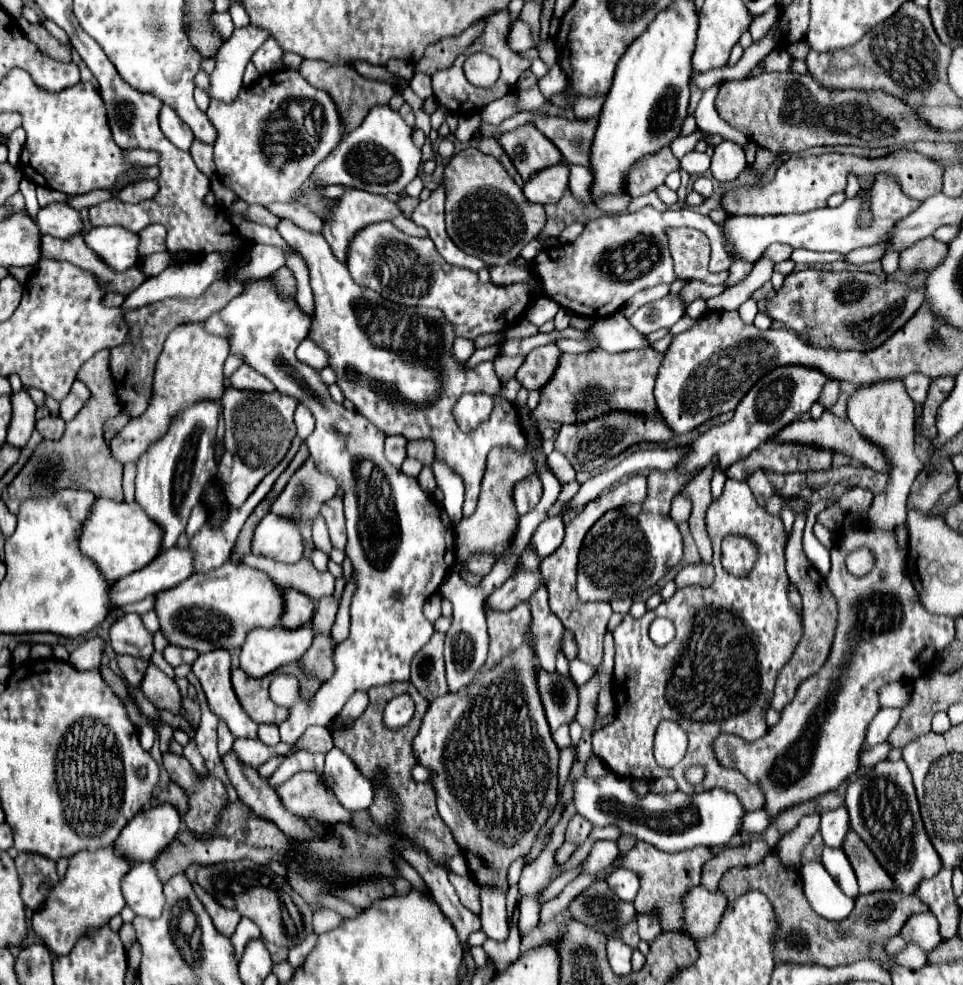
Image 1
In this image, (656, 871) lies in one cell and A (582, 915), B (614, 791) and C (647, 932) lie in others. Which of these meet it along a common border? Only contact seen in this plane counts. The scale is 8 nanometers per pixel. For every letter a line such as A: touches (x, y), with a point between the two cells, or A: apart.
A: touches (635, 909)
B: touches (675, 851)
C: touches (659, 922)

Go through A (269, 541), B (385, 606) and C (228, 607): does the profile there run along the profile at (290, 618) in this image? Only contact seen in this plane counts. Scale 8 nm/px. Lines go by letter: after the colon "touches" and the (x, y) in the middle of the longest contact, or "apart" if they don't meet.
A: apart
B: apart
C: touches (283, 606)

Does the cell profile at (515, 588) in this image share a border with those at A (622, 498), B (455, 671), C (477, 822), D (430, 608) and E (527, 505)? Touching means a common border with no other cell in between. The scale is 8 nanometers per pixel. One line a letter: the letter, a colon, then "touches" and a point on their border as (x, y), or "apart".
A: touches (542, 577)
B: touches (496, 588)
C: touches (508, 610)
D: apart
E: apart

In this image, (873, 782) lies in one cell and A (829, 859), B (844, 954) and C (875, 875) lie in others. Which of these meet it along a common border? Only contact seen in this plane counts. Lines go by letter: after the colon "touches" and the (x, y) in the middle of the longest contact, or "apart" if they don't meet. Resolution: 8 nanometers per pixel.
A: apart
B: touches (904, 892)
C: touches (876, 858)

